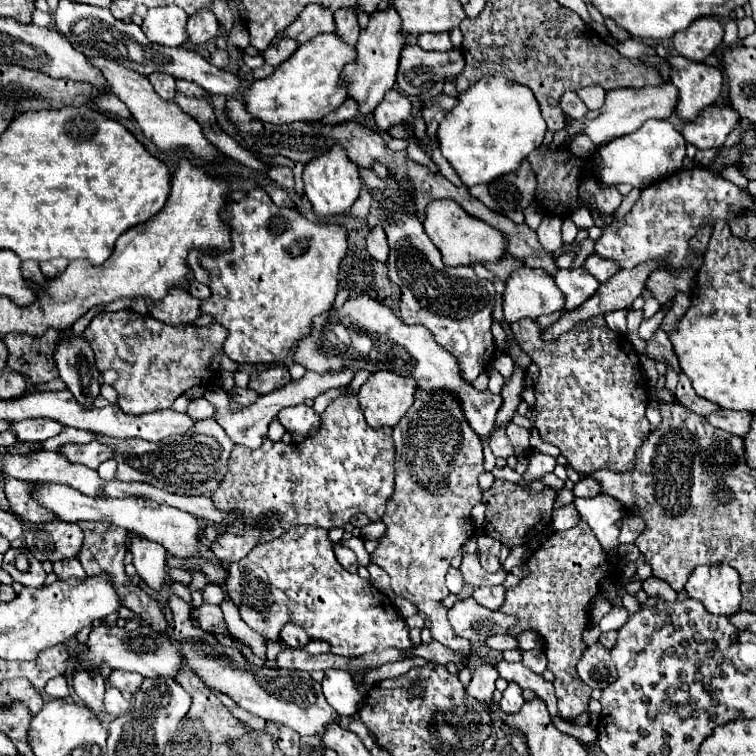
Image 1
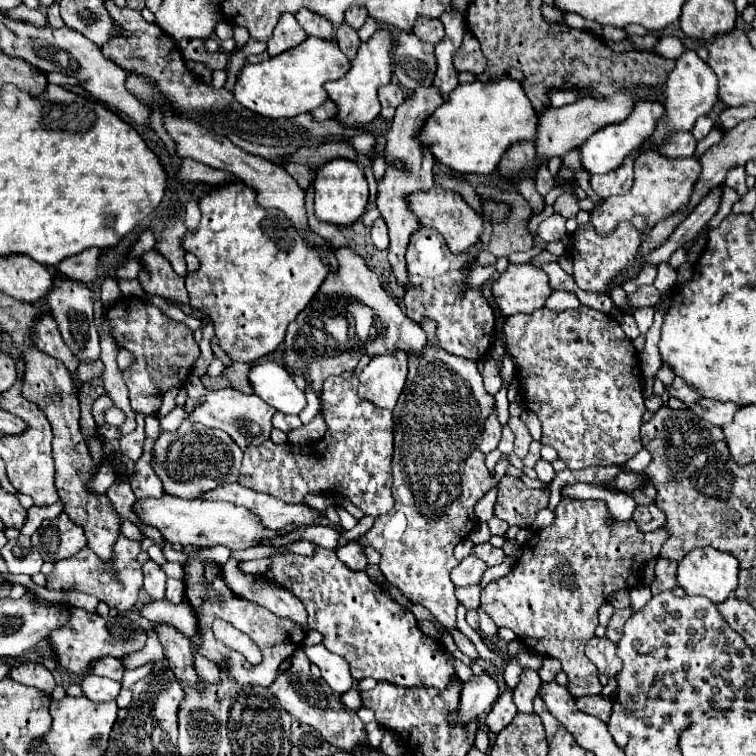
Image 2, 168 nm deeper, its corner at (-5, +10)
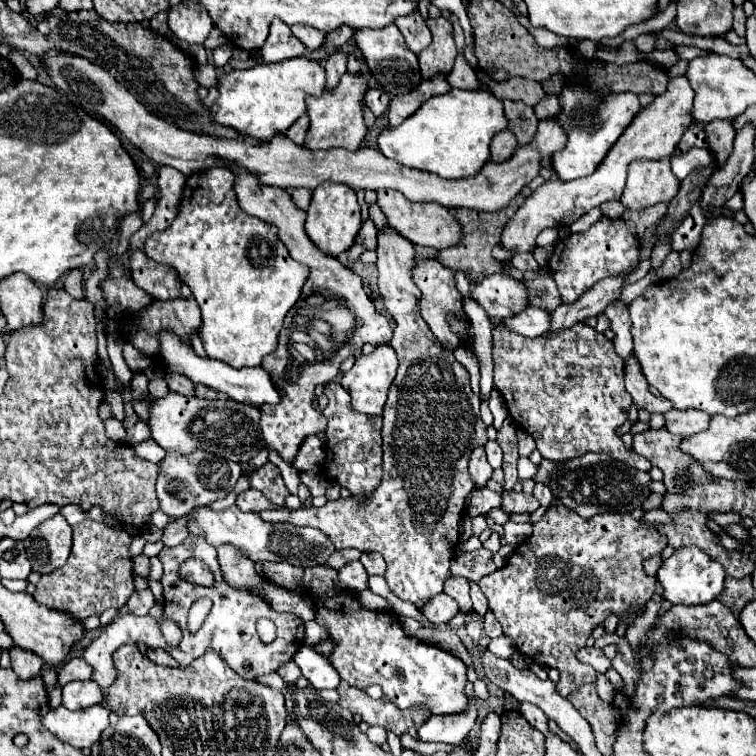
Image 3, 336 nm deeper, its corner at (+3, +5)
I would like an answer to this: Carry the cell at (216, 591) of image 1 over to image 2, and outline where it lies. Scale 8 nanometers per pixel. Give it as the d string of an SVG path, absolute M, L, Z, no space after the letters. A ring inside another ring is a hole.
M260 558L260 560L248 560L248 562L240 562L240 572L244 574L256 574L256 572L264 572L268 570L270 560L268 558Z

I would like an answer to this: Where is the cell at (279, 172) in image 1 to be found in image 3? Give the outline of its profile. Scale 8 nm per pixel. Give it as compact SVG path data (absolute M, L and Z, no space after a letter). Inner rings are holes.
M300 187L300 189L294 189L294 191L292 191L292 201L294 201L294 205L300 207L302 211L308 209L310 197L312 197L312 191L308 191L308 189L302 189L302 187Z

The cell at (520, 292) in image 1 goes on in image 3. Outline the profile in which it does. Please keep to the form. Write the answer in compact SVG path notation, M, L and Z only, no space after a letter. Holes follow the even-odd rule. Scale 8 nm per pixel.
M494 273L474 283L472 299L488 313L490 319L512 317L526 309L526 287L520 281L508 277L506 273Z

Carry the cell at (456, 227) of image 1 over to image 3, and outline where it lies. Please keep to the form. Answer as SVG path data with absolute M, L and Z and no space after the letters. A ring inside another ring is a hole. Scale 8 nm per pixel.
M382 189L376 193L378 193L376 205L386 215L388 225L396 229L410 243L418 243L418 245L426 245L434 249L446 249L460 241L460 225L454 219L454 215L448 213L446 207L438 203L412 203L400 191L394 191L394 189Z

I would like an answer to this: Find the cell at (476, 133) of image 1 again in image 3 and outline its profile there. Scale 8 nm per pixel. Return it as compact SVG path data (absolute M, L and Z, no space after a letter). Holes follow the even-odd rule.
M450 89L444 95L428 99L410 119L398 127L386 125L378 135L378 149L384 157L406 167L430 171L444 179L462 179L476 175L490 157L492 137L506 127L502 101L490 91Z

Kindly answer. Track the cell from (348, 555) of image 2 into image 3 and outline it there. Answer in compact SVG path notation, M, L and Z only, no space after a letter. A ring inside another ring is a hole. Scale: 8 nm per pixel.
M350 561L346 567L342 567L338 571L338 577L340 577L340 585L346 591L360 593L360 591L368 589L368 573L360 561Z

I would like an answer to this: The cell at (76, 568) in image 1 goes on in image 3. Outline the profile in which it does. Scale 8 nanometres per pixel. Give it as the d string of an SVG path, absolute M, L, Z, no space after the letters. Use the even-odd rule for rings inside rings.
M82 521L72 527L74 541L72 551L64 567L42 575L34 599L54 611L66 611L74 619L86 619L90 615L102 615L106 609L122 609L128 597L134 593L132 583L132 555L128 545L132 537L126 531L114 531L98 521Z

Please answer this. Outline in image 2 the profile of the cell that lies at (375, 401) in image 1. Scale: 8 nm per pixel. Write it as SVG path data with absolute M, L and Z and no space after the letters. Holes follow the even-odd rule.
M398 350L394 356L374 356L360 374L358 394L378 408L394 410L404 390L408 374L408 354Z

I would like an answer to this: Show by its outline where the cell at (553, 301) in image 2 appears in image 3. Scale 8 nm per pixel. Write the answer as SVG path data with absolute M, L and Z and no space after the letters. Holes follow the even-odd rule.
M526 307L518 315L514 315L510 319L500 319L494 325L504 325L506 329L526 335L526 337L540 337L550 327L550 313L540 307Z

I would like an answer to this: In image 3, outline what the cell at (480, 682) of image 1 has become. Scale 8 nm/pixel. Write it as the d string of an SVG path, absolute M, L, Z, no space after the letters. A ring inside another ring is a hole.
M468 699L466 711L460 715L432 715L420 729L418 739L420 741L442 741L442 743L462 743L464 737L472 731L476 723L478 709L472 699Z

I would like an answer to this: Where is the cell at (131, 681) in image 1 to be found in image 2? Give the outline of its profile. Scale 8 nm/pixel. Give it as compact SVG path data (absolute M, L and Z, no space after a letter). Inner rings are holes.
M102 658L102 660L98 660L94 666L92 666L92 672L96 674L96 676L108 676L108 678L112 678L112 680L122 680L122 676L124 676L124 666L122 666L122 662L118 660L118 658Z

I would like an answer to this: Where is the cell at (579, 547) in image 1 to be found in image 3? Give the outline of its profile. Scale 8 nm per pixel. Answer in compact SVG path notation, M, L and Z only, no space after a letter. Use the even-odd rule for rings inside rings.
M554 505L534 525L530 539L514 549L508 563L480 579L478 585L486 595L498 623L502 625L504 635L516 643L516 649L530 661L546 667L556 667L560 671L556 691L566 697L580 685L596 681L596 671L576 659L576 651L586 645L592 629L604 623L608 615L616 615L618 619L624 619L626 625L630 625L646 611L646 603L654 595L656 577L646 575L642 561L658 555L666 545L668 541L664 535L658 535L652 525L636 521L630 513L594 515L592 519L582 519L578 513L566 509L564 505Z

